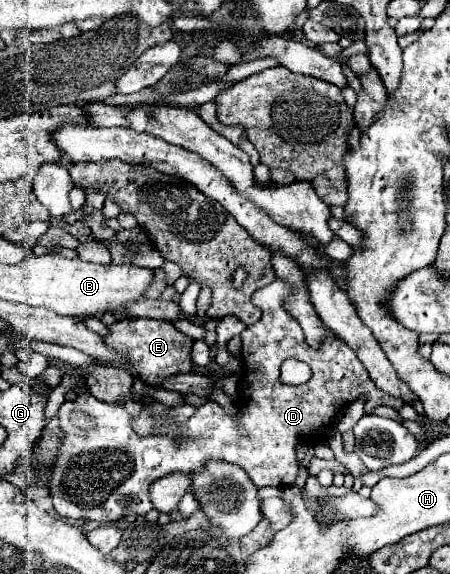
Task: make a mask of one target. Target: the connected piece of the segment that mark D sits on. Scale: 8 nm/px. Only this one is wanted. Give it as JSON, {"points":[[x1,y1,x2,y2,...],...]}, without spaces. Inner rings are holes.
{"points":[[275,280,253,294,253,304,263,310,263,316,259,322,241,332,243,379,251,385,251,392,247,394,249,406,239,414,239,420,223,414,223,408,209,400,199,406,197,412,183,426,179,426,179,430,153,438,141,438,133,434,131,416,125,408,101,402,89,392,79,394,73,402,67,400,59,410,61,446,49,478,49,492,57,514,61,518,97,522,115,522,127,514,143,516,153,508,147,490,153,480,171,472,193,474,203,466,203,462,207,462,207,458,221,458,243,466,259,488,285,488,297,478,297,444,307,438,317,440,321,434,327,436,327,430,331,430,343,406,365,396,367,414,371,414,377,406,391,406,395,410,403,408,405,402,401,402,401,398,395,398,375,386,353,350,333,332,321,350,307,346,299,322,281,306,285,294,291,292,293,288,287,282],[287,358,297,358,309,364,313,370,311,380,301,386,283,384,279,378,279,368],[73,410,83,410,89,414,95,428,91,432,83,432,73,426,69,420]]}

